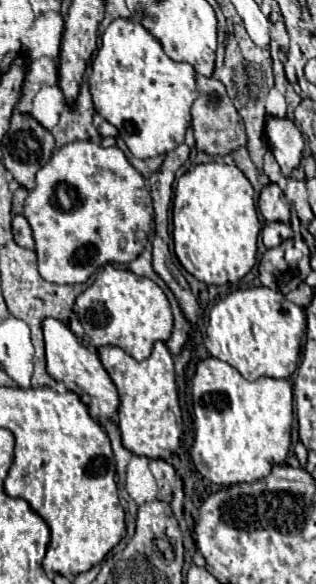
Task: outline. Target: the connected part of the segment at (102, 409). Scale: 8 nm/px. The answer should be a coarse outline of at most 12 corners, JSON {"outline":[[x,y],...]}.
{"outline":[[44,320],[46,370],[90,406],[114,420],[118,398],[98,354],[70,328]]}

